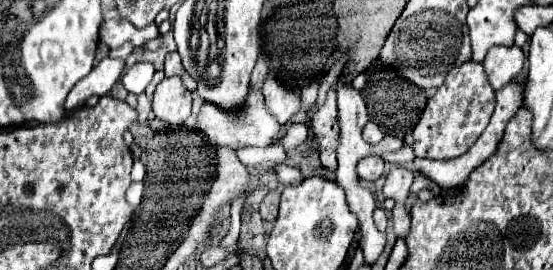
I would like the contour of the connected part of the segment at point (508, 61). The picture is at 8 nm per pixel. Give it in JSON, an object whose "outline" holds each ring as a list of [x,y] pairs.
{"outline":[[[493,46],[483,60],[483,68],[489,78],[489,84],[495,90],[501,90],[507,82],[511,82],[521,72],[523,60],[525,56],[519,46]]]}

